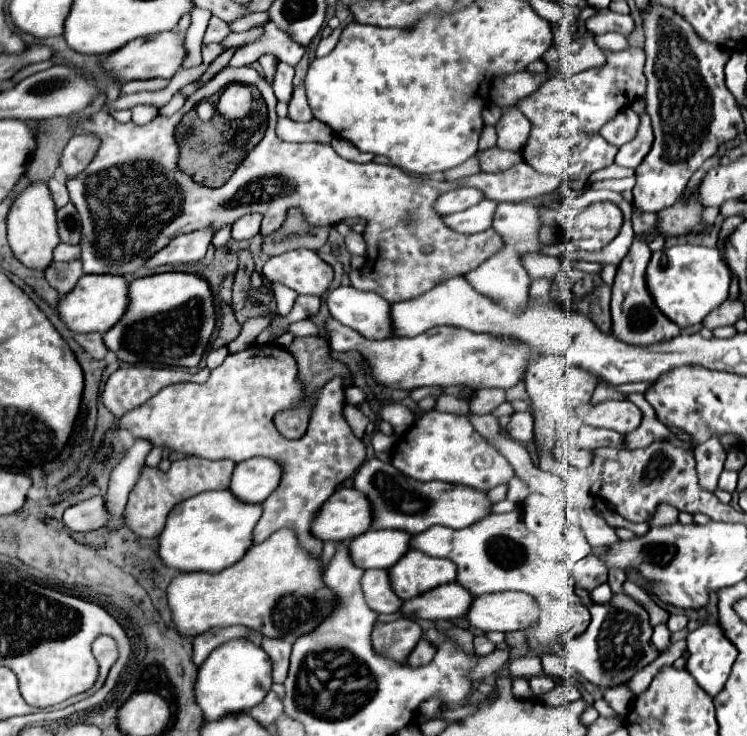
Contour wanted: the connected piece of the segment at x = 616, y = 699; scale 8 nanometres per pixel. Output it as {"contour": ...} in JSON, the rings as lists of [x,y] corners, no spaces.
{"contour":[[[617,685],[617,687],[611,687],[603,693],[605,701],[610,707],[618,714],[625,715],[625,709],[633,707],[633,693],[627,689],[627,685]]]}

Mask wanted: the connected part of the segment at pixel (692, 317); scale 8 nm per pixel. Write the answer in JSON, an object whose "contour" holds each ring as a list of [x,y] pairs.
{"contour":[[[675,245],[651,255],[647,269],[647,287],[653,295],[655,305],[679,327],[701,323],[715,307],[719,307],[727,299],[729,285],[731,271],[721,261],[717,247]]]}

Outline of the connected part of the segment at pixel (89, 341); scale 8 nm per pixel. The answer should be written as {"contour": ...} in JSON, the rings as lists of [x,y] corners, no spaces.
{"contour":[[[89,333],[89,335],[75,335],[75,341],[93,357],[93,359],[103,359],[107,353],[107,347],[103,343],[101,333]]]}

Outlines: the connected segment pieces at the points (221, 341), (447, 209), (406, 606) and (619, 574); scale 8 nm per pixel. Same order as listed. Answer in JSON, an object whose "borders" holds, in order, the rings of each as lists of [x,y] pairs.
{"borders":[[[[223,305],[221,307],[221,327],[219,327],[219,333],[215,335],[213,339],[213,347],[223,347],[223,345],[229,345],[241,331],[241,325],[235,321],[235,315],[233,315],[233,309]]],[[[457,187],[457,189],[451,189],[449,193],[439,195],[437,201],[433,203],[433,209],[439,215],[449,215],[449,213],[469,209],[469,207],[477,205],[481,199],[483,199],[481,191],[477,191],[473,187]]],[[[457,581],[439,585],[425,595],[419,595],[415,599],[409,599],[403,603],[401,613],[405,617],[419,617],[419,619],[429,619],[429,621],[439,621],[439,619],[455,619],[467,615],[471,607],[473,595],[465,591]]],[[[613,569],[613,571],[609,571],[609,587],[611,587],[611,591],[617,595],[617,593],[621,593],[621,595],[627,595],[625,591],[623,591],[623,583],[627,581],[627,575],[623,573],[623,571],[617,571],[617,569]]]]}

